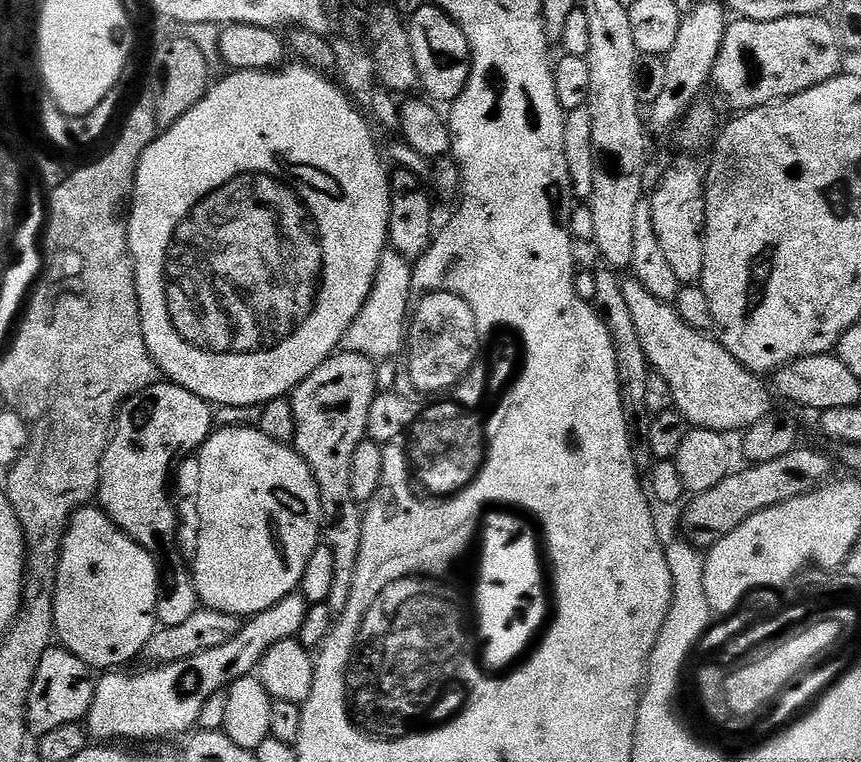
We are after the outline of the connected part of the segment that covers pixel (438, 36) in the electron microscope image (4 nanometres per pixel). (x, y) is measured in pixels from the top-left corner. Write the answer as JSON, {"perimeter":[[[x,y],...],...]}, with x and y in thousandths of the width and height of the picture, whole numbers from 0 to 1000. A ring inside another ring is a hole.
{"perimeter":[[[495,3],[473,28],[474,49],[481,71],[481,87],[485,87],[485,102],[491,125],[511,139],[524,138],[533,129],[548,92],[548,67],[541,45],[523,24],[523,18],[508,10],[505,4]],[[516,136],[516,138],[513,138]]]}

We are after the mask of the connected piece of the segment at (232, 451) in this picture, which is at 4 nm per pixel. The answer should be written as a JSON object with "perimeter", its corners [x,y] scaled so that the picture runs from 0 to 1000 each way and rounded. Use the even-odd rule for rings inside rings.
{"perimeter":[[[252,560],[239,581],[232,587],[232,642],[228,646],[228,672],[232,676],[232,705],[228,709],[228,736],[221,740],[223,762],[228,766],[228,777],[232,781],[236,797],[247,798],[258,806],[287,811],[297,808],[304,801],[314,801],[323,790],[343,778],[348,770],[348,760],[355,748],[355,738],[360,738],[360,727],[374,713],[374,684],[372,681],[372,650],[369,638],[365,633],[365,622],[360,612],[346,594],[343,587],[324,583],[309,570],[304,570],[301,560],[296,562],[258,562]]]}

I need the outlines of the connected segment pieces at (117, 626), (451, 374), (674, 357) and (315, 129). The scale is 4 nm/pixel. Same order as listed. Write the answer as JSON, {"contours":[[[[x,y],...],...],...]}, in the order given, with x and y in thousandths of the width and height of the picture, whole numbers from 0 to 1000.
{"contours":[[[[103,664],[93,667],[84,677],[84,684],[79,686],[79,698],[74,703],[74,715],[70,723],[70,741],[67,743],[67,759],[65,760],[65,783],[63,785],[63,820],[64,833],[69,844],[78,850],[80,856],[86,857],[95,869],[100,869],[103,877],[108,879],[139,879],[152,869],[157,861],[161,862],[166,857],[168,848],[174,843],[174,837],[184,827],[184,815],[181,811],[181,797],[186,789],[186,747],[184,735],[178,726],[173,724],[163,714],[157,714],[145,698],[130,684],[120,667],[115,664]]],[[[504,382],[484,395],[474,428],[473,474],[479,504],[490,520],[525,512],[551,483],[560,453],[549,407],[537,388],[525,383]]],[[[736,365],[724,369],[722,387],[726,388],[727,402],[736,417],[736,429],[741,433],[746,459],[750,459],[754,484],[769,495],[774,507],[778,507],[784,539],[792,542],[804,562],[819,562],[837,570],[859,570],[898,545],[898,516],[894,509],[892,516],[891,507],[883,500],[886,497],[879,490],[863,483],[852,470],[852,465],[840,457],[835,445],[797,428],[797,423],[792,423],[787,407],[780,399],[760,391],[760,386],[755,386],[755,381],[750,381],[750,375],[746,375],[746,370]]],[[[334,81],[310,94],[269,94],[261,105],[256,105],[252,110],[250,106],[235,129],[235,134],[230,134],[230,139],[225,139],[225,144],[221,144],[221,150],[207,155],[207,160],[189,169],[182,177],[180,186],[172,193],[170,202],[165,202],[158,224],[158,241],[153,247],[151,282],[149,283],[149,329],[153,332],[153,348],[158,350],[158,379],[163,398],[163,416],[165,417],[165,438],[170,444],[170,454],[179,470],[182,484],[189,492],[192,488],[195,492],[192,495],[199,503],[211,507],[216,512],[221,512],[221,517],[230,517],[230,522],[257,535],[262,533],[305,533],[312,530],[315,525],[333,521],[355,496],[360,496],[360,491],[365,491],[365,486],[369,486],[369,480],[374,480],[374,475],[389,467],[396,455],[400,440],[407,433],[408,424],[416,417],[417,409],[422,407],[426,392],[430,391],[432,377],[436,373],[436,362],[439,360],[440,345],[444,344],[447,329],[452,324],[451,298],[453,297],[453,260],[455,259],[453,220],[443,196],[441,199],[437,196],[437,178],[432,175],[433,164],[430,161],[429,154],[424,148],[423,154],[417,147],[419,143],[411,135],[409,126],[389,104],[387,104],[388,106],[380,105],[382,101],[375,93],[367,93],[366,89],[359,88],[352,81],[343,83]]]]}

